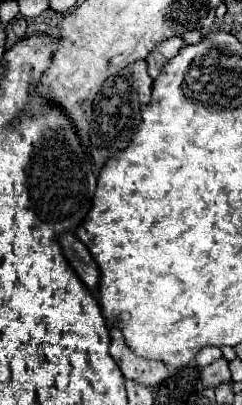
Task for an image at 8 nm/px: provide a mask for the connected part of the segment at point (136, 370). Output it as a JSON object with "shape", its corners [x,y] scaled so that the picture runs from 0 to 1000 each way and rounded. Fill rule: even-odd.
{"shape":[[[459,810],[459,854],[450,854],[450,874],[467,879],[467,889],[483,894],[483,904],[500,909],[508,928],[525,938],[550,938],[566,948],[599,948],[607,958],[657,958],[657,948],[698,933],[698,909],[674,894],[632,894],[632,889],[599,889],[558,879],[508,844],[500,815]]]}

